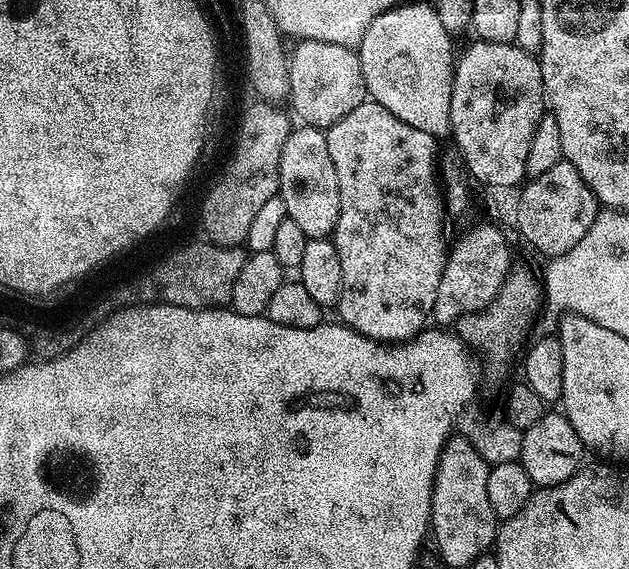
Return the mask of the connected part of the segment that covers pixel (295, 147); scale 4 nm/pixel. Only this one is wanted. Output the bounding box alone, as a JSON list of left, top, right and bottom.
[278,124,340,239]

